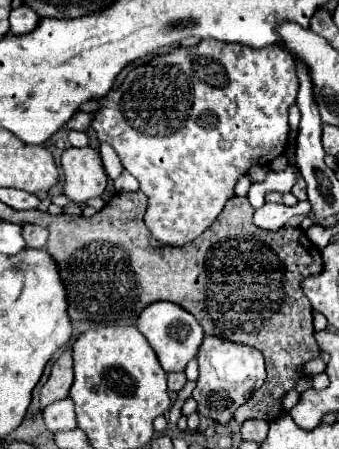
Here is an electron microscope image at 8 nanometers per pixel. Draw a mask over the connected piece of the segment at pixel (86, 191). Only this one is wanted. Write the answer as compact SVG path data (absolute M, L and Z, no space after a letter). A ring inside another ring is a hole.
M70 147L62 155L64 195L74 203L86 203L100 197L106 189L106 173L100 153L92 147Z

